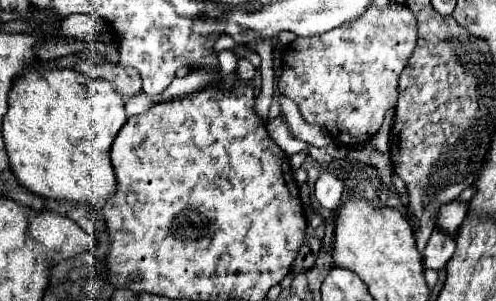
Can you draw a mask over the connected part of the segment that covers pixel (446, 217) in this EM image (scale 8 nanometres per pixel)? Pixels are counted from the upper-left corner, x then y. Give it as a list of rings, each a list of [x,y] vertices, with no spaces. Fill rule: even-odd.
[[[453,199],[439,207],[439,211],[435,213],[435,219],[433,219],[433,227],[443,231],[449,237],[455,237],[467,215],[469,215],[469,203]]]

